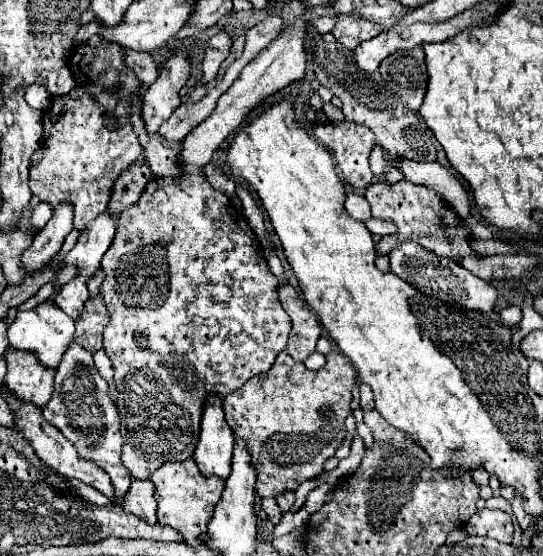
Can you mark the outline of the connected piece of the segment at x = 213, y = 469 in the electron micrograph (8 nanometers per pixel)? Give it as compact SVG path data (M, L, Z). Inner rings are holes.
M208 395L208 399L204 399L200 441L194 451L194 459L202 475L218 475L222 479L228 479L232 451L234 451L232 435L234 433L224 419L222 397Z

